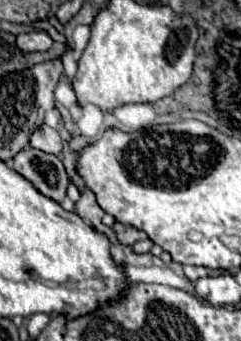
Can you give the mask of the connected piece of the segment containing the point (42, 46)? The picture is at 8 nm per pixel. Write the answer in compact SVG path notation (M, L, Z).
M28 32L28 34L20 34L16 38L18 48L22 48L22 52L44 52L52 46L52 38L46 32Z

